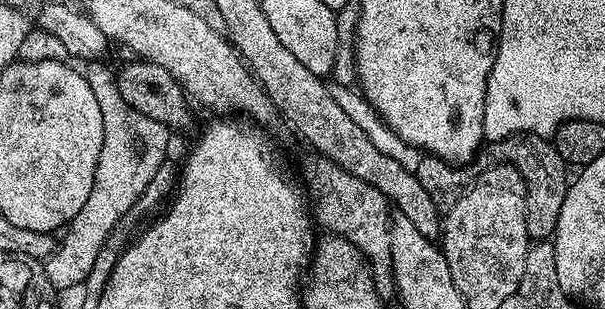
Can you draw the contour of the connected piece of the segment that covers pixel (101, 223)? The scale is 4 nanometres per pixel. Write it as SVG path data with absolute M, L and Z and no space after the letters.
M86 75L88 85L92 85L92 93L96 93L96 101L100 105L100 113L104 117L104 145L100 149L100 161L96 165L96 177L92 181L92 193L88 193L88 201L84 201L84 209L80 209L77 218L73 224L65 228L64 234L68 238L75 241L78 245L64 244L57 250L60 257L64 257L66 261L72 263L73 266L81 266L86 261L84 249L80 244L84 241L91 246L91 254L100 253L102 246L107 244L110 234L114 231L114 226L121 221L122 215L126 215L138 203L138 198L145 193L150 187L150 182L158 175L158 170L162 167L162 162L166 159L166 146L172 138L171 132L162 123L157 123L152 117L144 117L144 113L136 113L136 109L132 109L128 105L128 101L124 101L124 97L120 97L118 92L118 80L106 75Z

